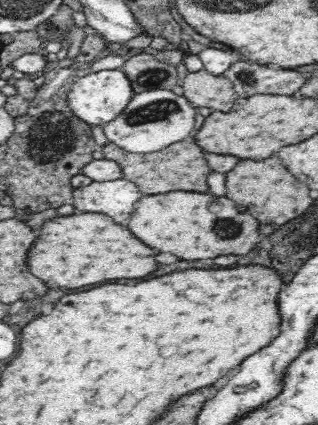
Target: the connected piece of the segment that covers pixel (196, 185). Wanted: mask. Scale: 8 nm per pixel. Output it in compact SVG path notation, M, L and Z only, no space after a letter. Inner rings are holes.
M189 140L173 143L157 152L139 154L132 153L113 143L107 143L101 148L105 159L114 160L120 164L123 178L134 182L145 194L163 194L171 191L209 192L207 176L211 168L201 152L201 148Z

